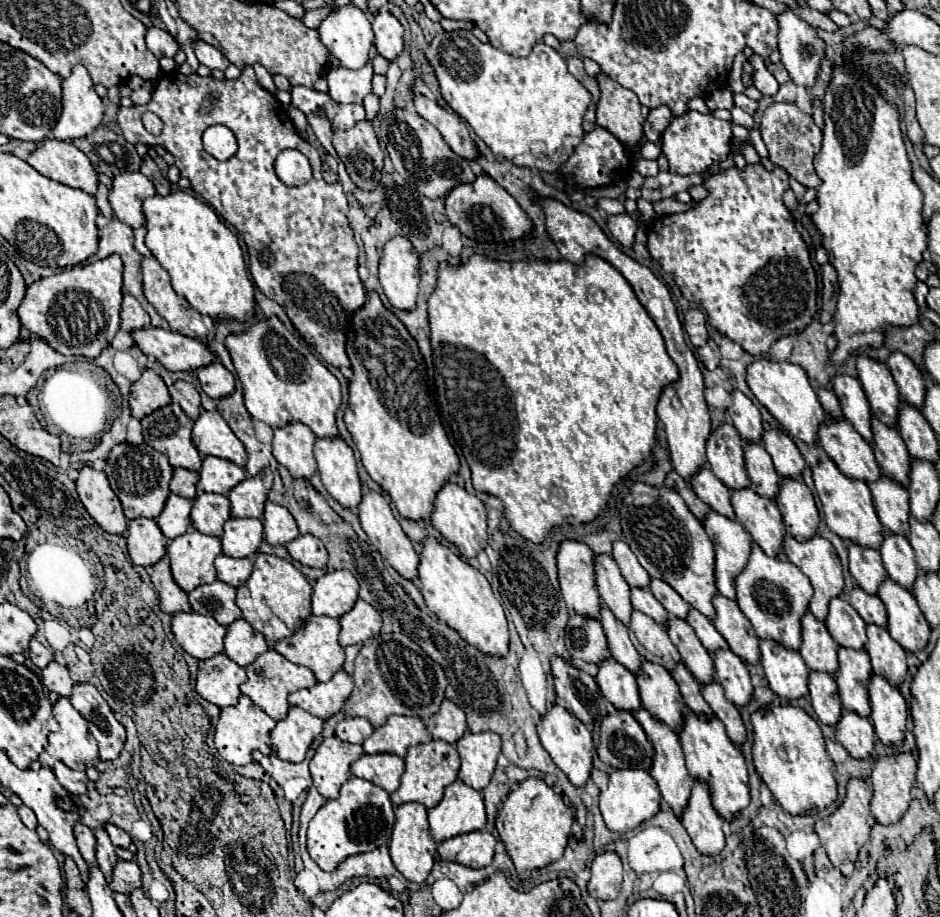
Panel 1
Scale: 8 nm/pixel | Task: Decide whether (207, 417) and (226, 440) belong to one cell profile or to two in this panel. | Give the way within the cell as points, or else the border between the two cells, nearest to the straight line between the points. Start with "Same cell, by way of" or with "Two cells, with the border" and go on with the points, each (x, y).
Same cell, by way of (220, 438)

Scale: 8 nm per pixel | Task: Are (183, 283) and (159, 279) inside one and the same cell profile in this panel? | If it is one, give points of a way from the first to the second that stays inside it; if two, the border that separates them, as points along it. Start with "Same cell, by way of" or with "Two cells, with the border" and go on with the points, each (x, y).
Two cells, with the border (151, 254), (168, 271), (174, 291), (180, 297), (184, 297), (198, 313), (209, 315), (215, 320)

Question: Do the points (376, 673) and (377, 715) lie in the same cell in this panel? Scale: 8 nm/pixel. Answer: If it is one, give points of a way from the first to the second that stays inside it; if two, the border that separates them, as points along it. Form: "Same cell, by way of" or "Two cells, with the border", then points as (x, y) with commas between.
Same cell, by way of (376, 694)

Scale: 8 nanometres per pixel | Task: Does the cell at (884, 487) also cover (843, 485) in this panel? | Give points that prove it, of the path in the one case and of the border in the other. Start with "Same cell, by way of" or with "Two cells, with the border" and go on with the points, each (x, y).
Two cells, with the border (867, 482), (872, 492), (876, 513), (885, 530)

